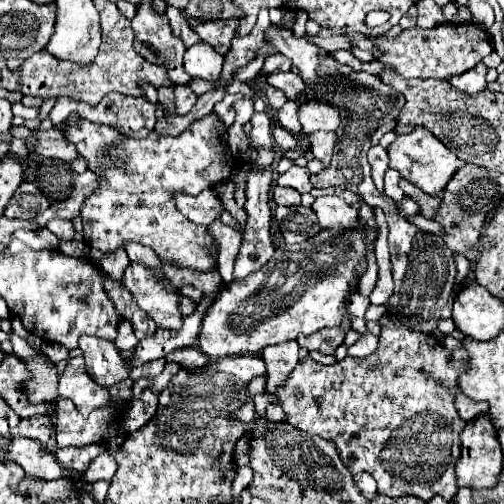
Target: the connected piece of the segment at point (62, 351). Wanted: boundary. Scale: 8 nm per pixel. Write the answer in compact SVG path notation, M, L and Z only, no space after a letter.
M45 343L45 347L41 347L41 353L45 353L45 357L49 357L51 363L59 363L59 361L67 361L69 359L69 351L61 345L55 343Z

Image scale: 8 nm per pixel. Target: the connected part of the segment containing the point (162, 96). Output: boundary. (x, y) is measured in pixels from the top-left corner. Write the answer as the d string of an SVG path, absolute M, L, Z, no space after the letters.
M157 87L157 99L167 109L169 115L175 115L175 107L173 107L173 87Z

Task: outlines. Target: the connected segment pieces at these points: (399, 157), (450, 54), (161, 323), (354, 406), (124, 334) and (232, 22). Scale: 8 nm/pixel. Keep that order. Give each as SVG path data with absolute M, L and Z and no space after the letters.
M415 127L411 133L399 135L387 147L387 155L389 155L389 167L391 169L397 169L403 179L407 179L409 183L413 183L415 187L419 187L421 191L425 191L429 195L437 195L439 191L443 191L445 185L447 185L447 181L455 175L455 171L465 165L455 153L451 153L425 127Z
M443 23L431 29L413 27L403 31L395 41L381 43L377 47L383 51L383 55L379 55L377 59L393 65L399 75L421 79L433 77L443 81L473 69L477 63L483 61L483 57L493 51L487 31L475 23Z
M129 263L123 275L123 285L131 291L137 305L155 319L159 329L179 330L182 327L183 315L179 309L179 293L167 291L161 283L157 283L157 279L151 275L151 269L145 263Z
M389 315L379 319L381 325L381 333L379 333L379 345L377 351L369 357L357 359L357 357L345 357L343 361L335 361L333 365L321 365L309 357L301 359L299 365L295 367L295 371L289 375L289 381L283 389L279 389L275 393L275 397L279 399L279 405L283 407L283 411L287 413L287 421L301 429L307 431L309 435L319 435L323 439L329 439L337 445L337 451L343 459L343 463L349 467L349 471L355 475L359 471L367 471L373 475L373 479L377 481L377 493L379 495L387 495L387 497L401 497L401 495L417 495L421 501L429 503L429 499L433 499L433 495L441 495L443 499L453 499L457 495L457 477L455 477L455 463L459 459L459 451L461 451L461 443L459 443L459 435L465 427L465 421L459 419L459 413L453 405L455 397L457 397L457 379L463 371L467 371L469 367L469 357L465 349L457 349L457 351L449 351L443 347L443 343L439 343L433 335L425 335L419 331L411 331L407 329L401 321L397 323L395 319L391 319Z
M121 321L119 329L117 329L117 339L115 339L115 345L119 351L129 351L137 345L137 337L133 333L133 327L129 321Z
M187 15L187 19L189 19L189 25L193 27L193 31L195 31L205 43L209 43L217 53L221 53L221 55L227 55L227 53L229 53L229 49L231 49L231 39L235 37L235 31L237 31L237 27L239 27L239 21L237 21L237 19L227 19L227 21L221 21L221 19L217 19L217 21L197 21L197 19L191 19L189 15Z

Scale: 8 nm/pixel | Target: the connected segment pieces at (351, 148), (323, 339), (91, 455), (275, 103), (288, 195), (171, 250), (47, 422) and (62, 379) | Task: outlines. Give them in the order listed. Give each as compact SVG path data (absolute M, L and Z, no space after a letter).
M271 23L265 29L265 39L285 57L289 57L293 61L293 65L297 69L301 69L301 77L309 87L317 87L317 85L325 85L327 91L333 91L333 99L331 105L341 107L341 119L343 125L335 131L337 133L337 141L335 141L335 153L331 159L331 165L317 173L313 177L313 187L317 189L327 189L327 187L343 187L349 189L357 195L361 195L371 207L387 207L393 201L379 193L373 185L371 179L371 165L367 161L367 151L371 147L371 135L377 131L377 127L385 121L391 121L393 117L397 117L397 113L401 111L401 105L405 105L405 97L397 91L391 91L385 83L381 83L377 77L363 73L363 71L353 71L351 67L345 67L341 63L337 63L325 49L295 37L291 29Z
M345 321L341 323L341 327L333 327L333 329L325 329L325 331L317 331L313 335L305 336L299 335L297 338L297 343L300 347L309 347L311 349L317 349L321 353L335 353L335 349L343 343L343 337L345 333L351 329L351 323Z
M87 445L87 447L65 447L65 449L57 449L57 461L67 469L67 471L75 471L81 473L85 471L85 467L89 467L89 463L105 451L105 445Z
M267 87L267 89L265 89L265 99L267 99L267 103L269 103L273 109L281 109L283 103L287 101L285 93L279 91L279 89L275 89L275 87Z
M273 187L273 201L285 207L297 207L301 203L301 195L289 187Z
M71 113L67 121L59 125L59 131L75 145L77 153L87 161L89 171L99 177L99 191L89 195L81 207L85 241L103 253L111 253L131 239L151 247L163 261L175 261L181 267L193 267L197 271L211 271L217 265L215 239L207 227L183 221L173 195L197 195L207 189L207 185L211 187L227 179L227 159L231 159L231 151L213 133L213 129L221 125L223 121L215 113L209 113L177 137L163 137L151 131L145 139L129 139L125 135L121 137L121 133L109 125L97 125Z
M35 415L29 419L21 419L17 429L13 429L13 437L29 437L43 443L43 447L53 437L53 419L49 415Z
M81 357L69 359L65 371L59 375L59 395L71 399L83 415L89 415L93 409L109 403L109 391L93 383Z

